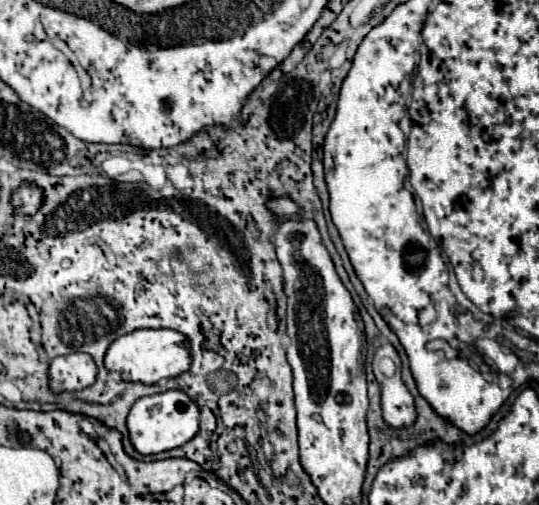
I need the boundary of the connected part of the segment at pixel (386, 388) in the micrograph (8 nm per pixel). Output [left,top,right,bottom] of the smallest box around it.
[380,370,416,426]

